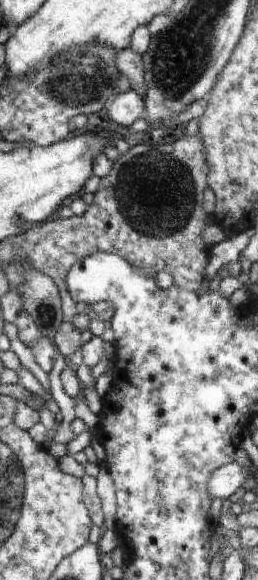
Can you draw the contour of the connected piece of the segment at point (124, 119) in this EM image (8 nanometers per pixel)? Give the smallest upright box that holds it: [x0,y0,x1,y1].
[106,89,146,126]

